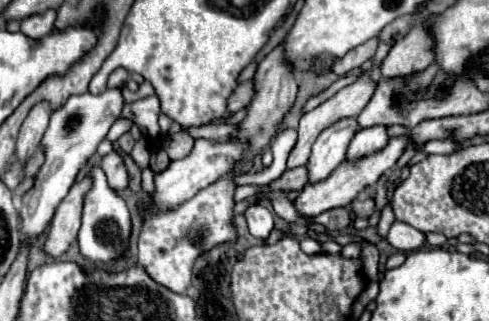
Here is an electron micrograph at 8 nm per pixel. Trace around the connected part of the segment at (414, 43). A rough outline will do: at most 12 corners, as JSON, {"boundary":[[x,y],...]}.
{"boundary":[[427,24],[413,26],[389,50],[383,78],[423,72],[433,62]]}

